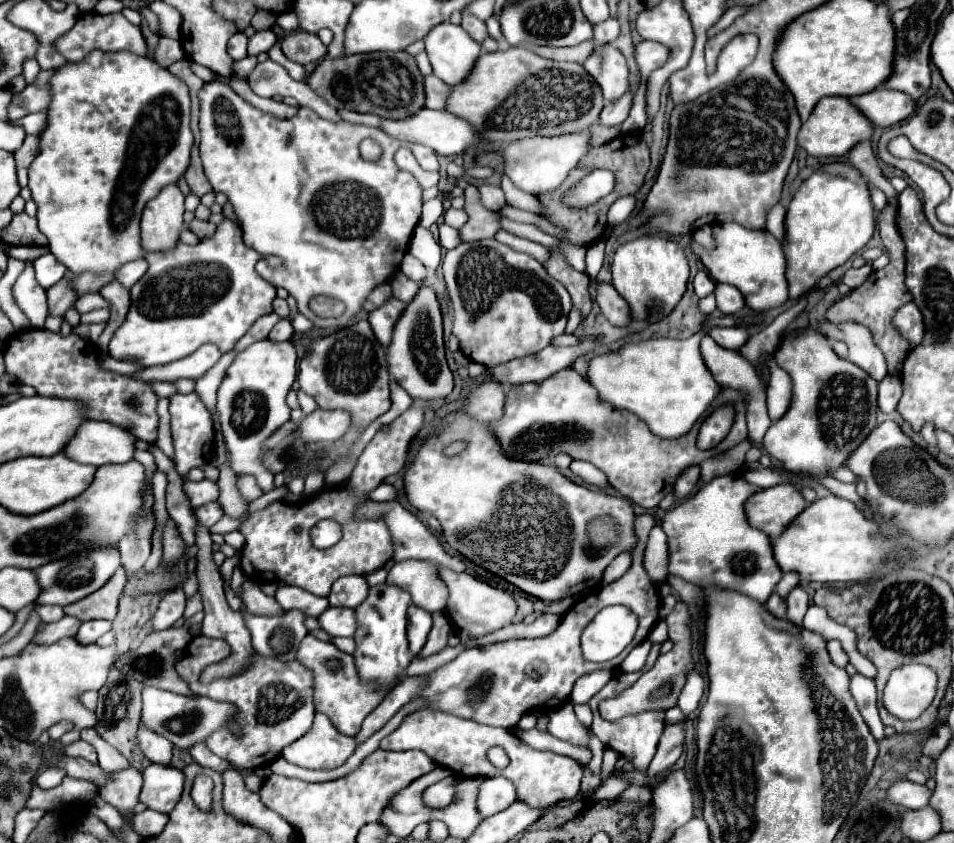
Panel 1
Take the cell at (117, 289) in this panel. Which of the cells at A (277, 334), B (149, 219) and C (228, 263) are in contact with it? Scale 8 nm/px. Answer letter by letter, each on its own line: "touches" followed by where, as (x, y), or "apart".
A: apart
B: apart
C: touches (122, 323)

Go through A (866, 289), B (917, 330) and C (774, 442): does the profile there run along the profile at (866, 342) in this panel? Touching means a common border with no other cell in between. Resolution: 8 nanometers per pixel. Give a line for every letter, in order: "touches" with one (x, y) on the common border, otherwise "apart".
A: touches (872, 338)
B: apart
C: touches (862, 369)

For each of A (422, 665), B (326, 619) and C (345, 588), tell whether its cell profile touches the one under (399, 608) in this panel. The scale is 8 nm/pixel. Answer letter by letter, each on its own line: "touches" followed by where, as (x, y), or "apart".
A: touches (408, 665)
B: touches (356, 622)
C: touches (364, 599)

